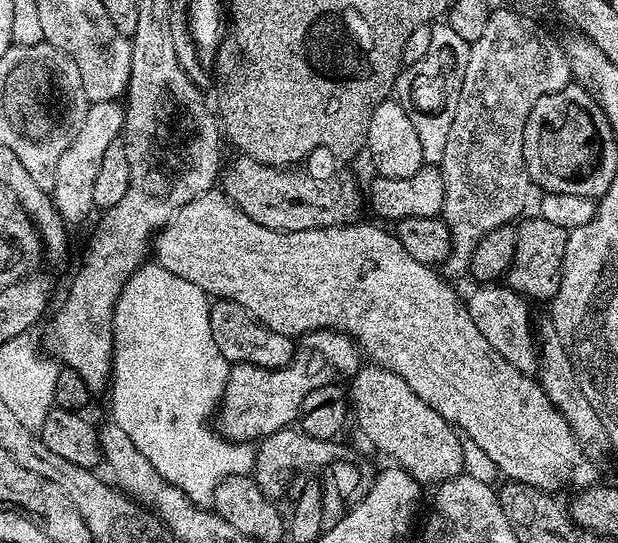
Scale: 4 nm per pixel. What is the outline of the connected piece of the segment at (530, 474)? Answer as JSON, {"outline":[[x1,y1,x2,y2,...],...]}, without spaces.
{"outline":[[212,190,187,202,187,206,178,210,165,223,164,228,158,231,151,248,155,253,156,263,171,270,171,274,179,274,179,278,187,278,187,282,195,282,195,286,202,288,210,297,239,302,239,306,248,310,260,324,279,334,300,338,309,332,329,328,332,332,342,332,344,336,350,336,361,349,366,361,372,362,376,367,386,368,399,374,399,378,403,378,403,382,407,382,407,386,411,386,411,390,415,390,415,394,419,394,419,398,423,398,423,402,427,402,427,406,431,406,431,410,435,410,435,414,439,414,447,423,458,429,460,435,470,445,473,443,510,481,535,486,550,494,560,493,560,488,565,488,568,484,573,487,573,490,580,490,592,488,594,484,598,483,597,468,593,465,596,463,586,456,585,451,579,446,567,418,563,418,563,414,553,405,551,398,547,398,547,394,530,373,521,372,515,366,511,366,511,362,507,362,507,358,503,358,503,354,496,352,491,346,491,342,487,342,487,338,483,338,483,334,479,334,479,326,475,326,475,322,471,318,468,303,449,285,452,283,430,265,415,262,415,258,411,258,411,254,407,254,407,250,403,250,403,242,399,242,399,238,390,229,388,232,387,229,380,228,380,226,385,227,380,223,377,223,378,225,365,223,339,224,336,228,280,232,271,230,267,226,259,226,259,222,255,222,247,214,243,214,243,210,239,210,239,206,235,206,229,201,224,192]]}

